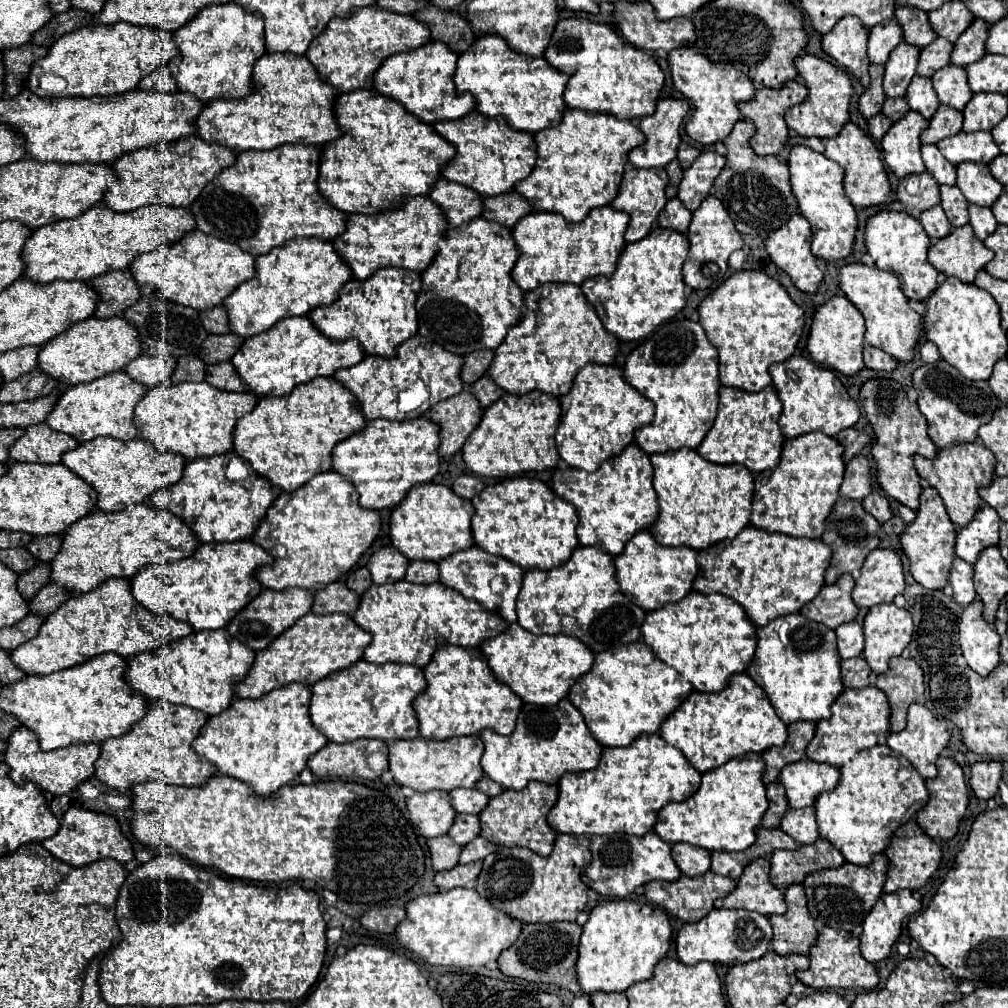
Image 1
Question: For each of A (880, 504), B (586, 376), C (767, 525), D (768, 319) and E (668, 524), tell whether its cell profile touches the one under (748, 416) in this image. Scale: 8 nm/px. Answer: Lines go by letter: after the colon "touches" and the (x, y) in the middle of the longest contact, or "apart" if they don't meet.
A: apart
B: apart
C: touches (777, 464)
D: touches (745, 390)
E: touches (724, 464)

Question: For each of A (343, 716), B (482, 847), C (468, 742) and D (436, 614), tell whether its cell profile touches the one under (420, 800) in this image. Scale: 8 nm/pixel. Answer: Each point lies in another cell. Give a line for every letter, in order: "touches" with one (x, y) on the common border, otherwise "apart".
A: apart
B: apart
C: touches (431, 790)
D: apart

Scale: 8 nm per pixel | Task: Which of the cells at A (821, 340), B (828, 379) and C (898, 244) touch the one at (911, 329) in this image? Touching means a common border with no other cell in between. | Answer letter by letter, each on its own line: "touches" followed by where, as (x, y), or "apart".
A: touches (860, 312)
B: apart
C: touches (897, 277)

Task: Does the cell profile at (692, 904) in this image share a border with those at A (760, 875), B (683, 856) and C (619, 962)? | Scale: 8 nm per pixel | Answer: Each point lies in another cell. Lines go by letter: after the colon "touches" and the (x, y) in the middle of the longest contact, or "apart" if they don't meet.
A: touches (725, 896)
B: touches (696, 875)
C: touches (661, 907)

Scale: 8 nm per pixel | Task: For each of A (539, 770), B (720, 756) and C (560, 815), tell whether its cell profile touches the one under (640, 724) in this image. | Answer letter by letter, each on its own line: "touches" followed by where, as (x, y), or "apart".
A: touches (584, 722)
B: touches (675, 709)
C: touches (632, 741)

